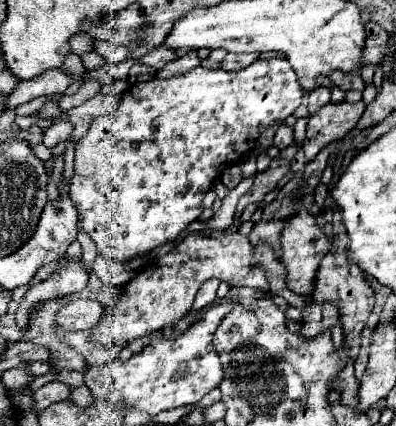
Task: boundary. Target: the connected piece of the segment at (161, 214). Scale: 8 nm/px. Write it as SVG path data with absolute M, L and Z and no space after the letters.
M258 59L252 65L248 65L246 69L232 73L232 71L224 71L224 69L204 69L204 67L196 67L184 75L174 75L168 79L160 79L160 77L152 77L150 81L144 83L136 83L130 89L126 89L120 99L118 99L118 109L114 113L96 117L90 123L88 133L76 143L76 157L74 157L74 177L70 183L70 199L74 201L74 205L78 207L78 217L80 217L80 227L92 237L92 241L98 247L98 253L102 253L106 259L124 263L130 257L134 257L136 253L146 253L152 251L154 247L160 247L162 243L168 243L172 239L176 239L194 219L198 219L198 215L202 213L202 197L204 193L210 189L210 183L214 179L218 179L226 167L230 167L232 163L238 163L252 147L252 143L258 139L258 135L272 125L274 121L282 121L292 115L296 111L296 107L302 103L304 91L298 83L298 77L292 69L292 65L286 59Z

